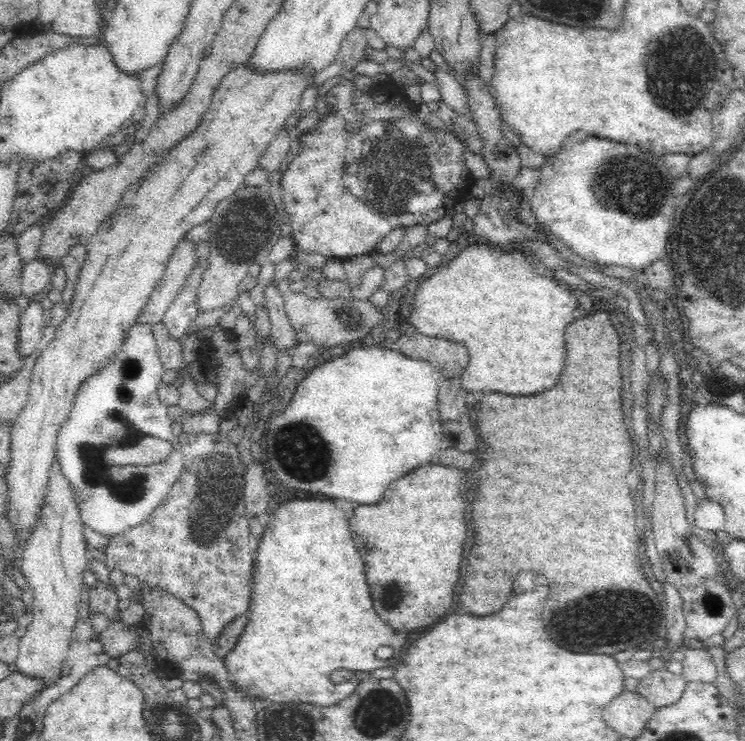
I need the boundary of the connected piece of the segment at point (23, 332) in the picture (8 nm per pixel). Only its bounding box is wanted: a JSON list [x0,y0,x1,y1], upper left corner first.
[15,301,47,358]

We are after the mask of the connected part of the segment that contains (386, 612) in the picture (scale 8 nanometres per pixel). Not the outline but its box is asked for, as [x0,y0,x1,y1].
[349,464,466,632]

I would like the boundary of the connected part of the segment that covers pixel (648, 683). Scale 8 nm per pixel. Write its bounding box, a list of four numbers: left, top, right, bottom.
[637,668,687,709]

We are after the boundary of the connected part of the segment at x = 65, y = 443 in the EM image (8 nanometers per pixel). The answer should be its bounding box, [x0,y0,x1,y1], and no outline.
[57,316,183,536]

